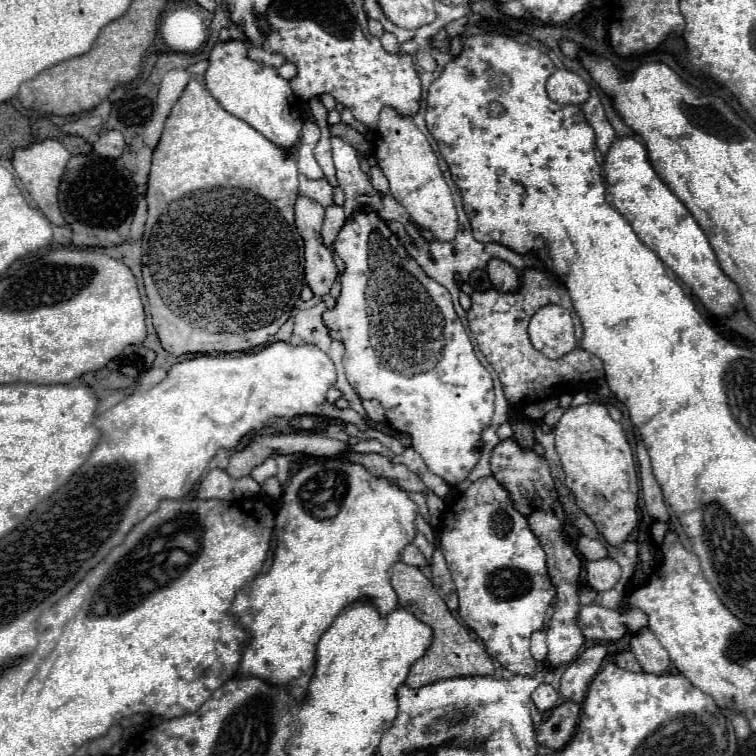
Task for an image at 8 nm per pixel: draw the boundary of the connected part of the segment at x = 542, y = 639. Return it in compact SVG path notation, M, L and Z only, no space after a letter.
M543 630L531 636L531 654L537 662L543 662L547 656L547 634Z

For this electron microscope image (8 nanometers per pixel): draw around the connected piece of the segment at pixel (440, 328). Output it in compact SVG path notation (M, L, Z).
M357 212L355 216L351 216L351 220L341 228L337 240L335 240L335 252L337 256L345 262L345 272L341 276L341 294L337 298L337 306L331 308L331 310L325 310L323 314L323 320L327 324L327 328L331 330L331 338L335 340L341 340L345 344L345 356L343 356L343 366L345 366L345 374L347 374L347 380L349 384L353 386L353 390L357 392L359 398L373 398L377 402L381 402L381 406L385 408L385 418L387 422L403 432L403 434L409 434L411 436L411 448L423 458L423 462L427 464L429 472L441 476L447 484L455 486L459 482L463 482L469 472L477 466L479 458L481 458L481 448L477 446L479 440L481 440L481 434L483 430L491 424L491 418L493 418L493 402L495 402L495 394L493 394L493 380L491 380L491 374L481 366L481 362L477 360L475 352L473 352L473 346L471 346L471 340L459 320L459 316L455 314L453 310L453 302L451 302L451 296L447 292L447 288L443 288L441 284L437 284L435 280L431 280L423 270L421 266L407 254L407 250L399 244L399 238L387 228L387 224L379 218L379 216L371 216L371 212Z

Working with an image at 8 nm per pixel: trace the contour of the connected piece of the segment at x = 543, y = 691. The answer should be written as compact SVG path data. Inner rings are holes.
M541 684L533 694L531 694L535 706L539 708L539 712L545 712L545 710L551 710L555 704L557 704L557 690L551 686L551 684Z

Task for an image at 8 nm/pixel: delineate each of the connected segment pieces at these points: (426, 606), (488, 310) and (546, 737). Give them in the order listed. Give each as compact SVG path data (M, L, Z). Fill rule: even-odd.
M395 562L391 566L391 584L399 596L399 606L407 612L411 612L417 620L427 624L433 630L433 640L427 652L413 662L405 684L409 688L421 688L435 680L455 678L455 676L493 676L495 668L487 654L487 650L469 634L465 626L461 626L445 606L443 598L437 594L429 578L417 568L403 562Z
M525 268L519 274L519 288L515 292L501 292L501 290L489 288L485 292L471 294L471 308L467 310L471 334L475 336L479 350L483 352L487 362L499 374L503 394L507 402L513 406L531 404L547 398L549 388L555 384L569 382L569 380L589 382L603 376L603 362L591 352L573 350L559 360L549 360L531 346L527 324L531 316L545 304L559 304L567 310L573 310L567 288L551 274L545 274L543 270L537 270L537 268Z
M569 700L569 702L559 704L557 708L551 710L549 718L537 728L537 742L547 748L553 748L553 750L563 748L573 736L577 718L579 718L577 702Z

